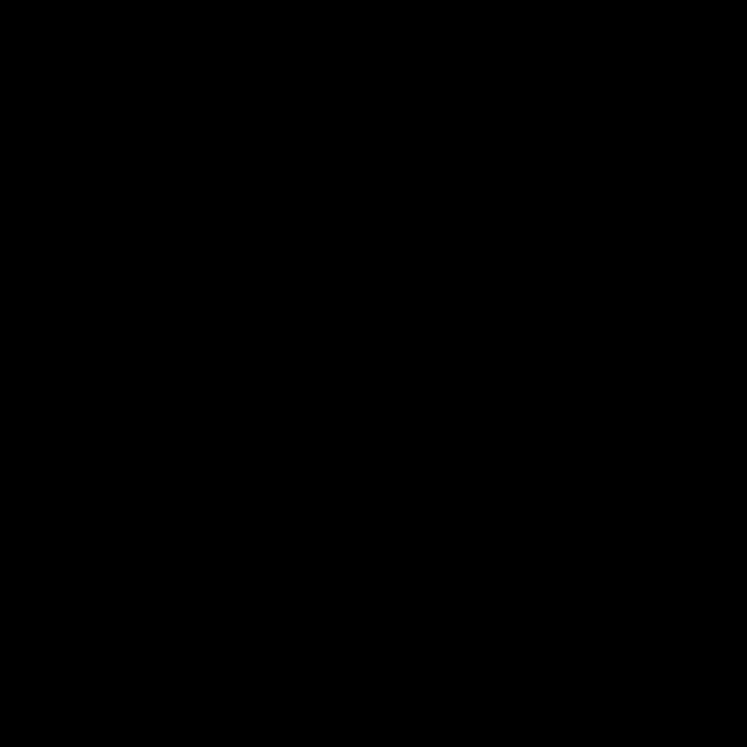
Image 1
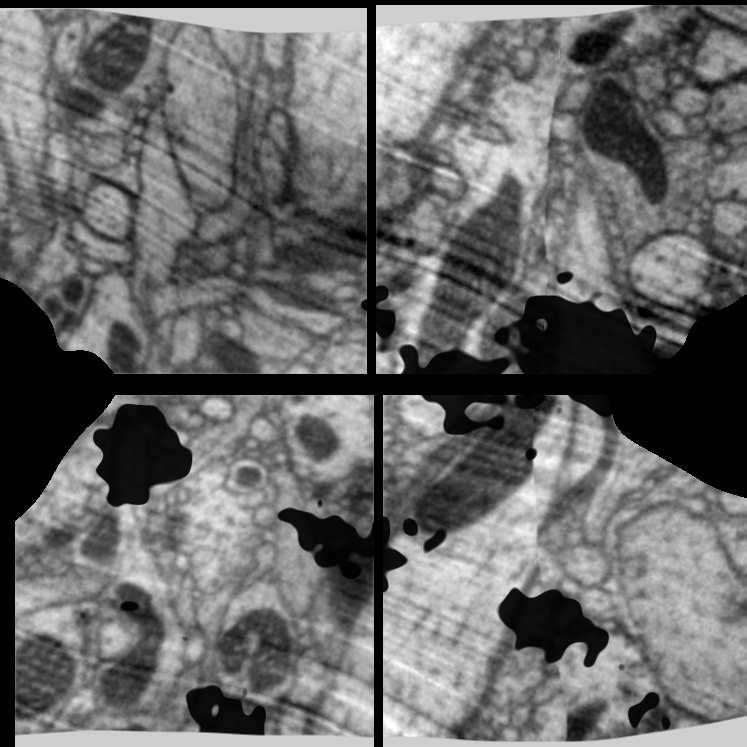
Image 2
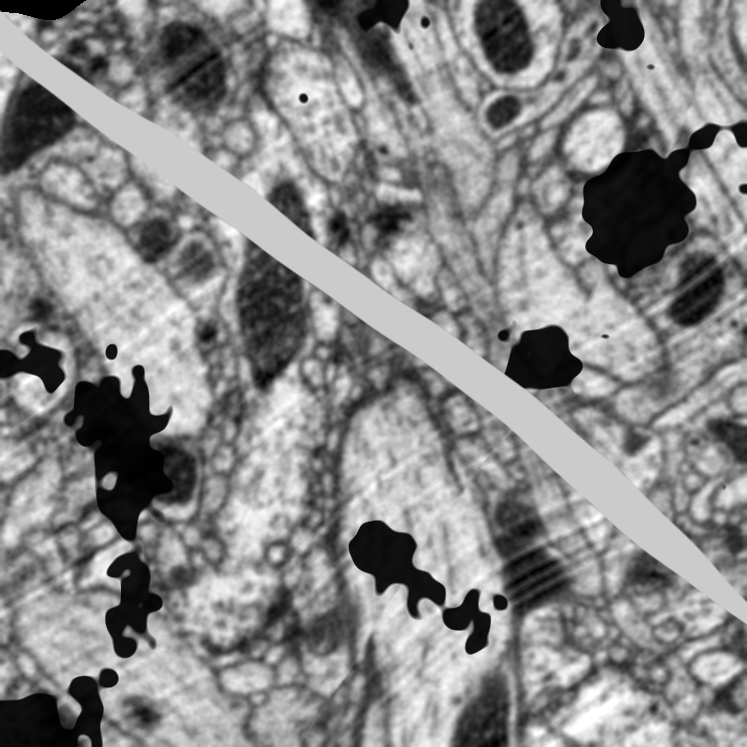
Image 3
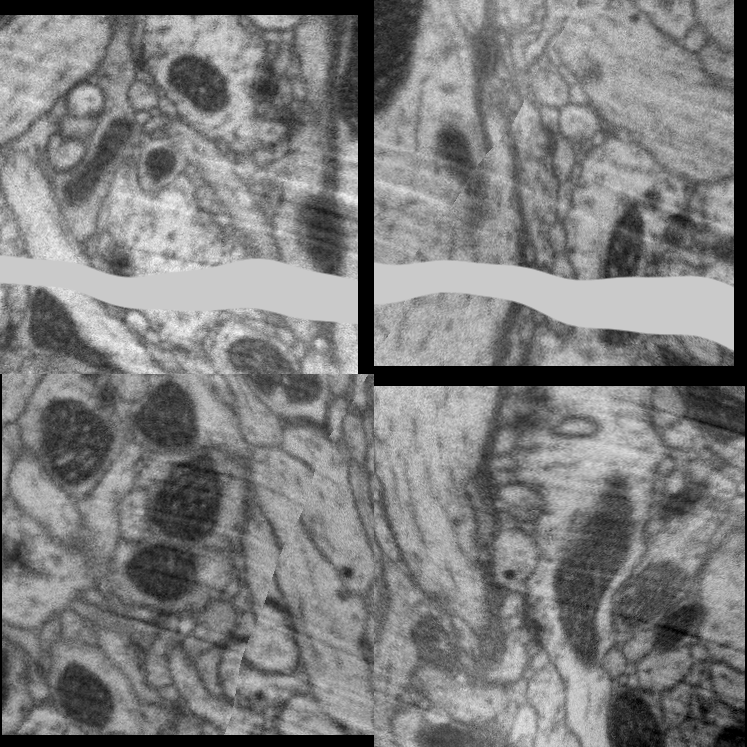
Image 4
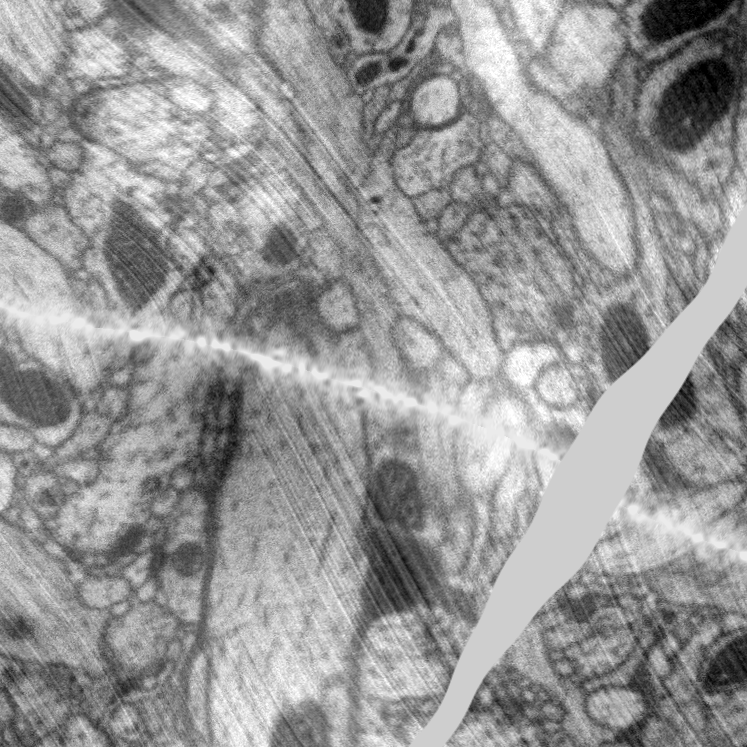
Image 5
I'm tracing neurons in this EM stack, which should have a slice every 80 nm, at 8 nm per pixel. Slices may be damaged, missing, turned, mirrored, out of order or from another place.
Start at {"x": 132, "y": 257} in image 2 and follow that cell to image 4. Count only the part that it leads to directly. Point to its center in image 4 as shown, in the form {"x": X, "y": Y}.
{"x": 271, "y": 689}

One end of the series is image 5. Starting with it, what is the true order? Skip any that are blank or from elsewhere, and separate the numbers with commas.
5, 3, 2, 4

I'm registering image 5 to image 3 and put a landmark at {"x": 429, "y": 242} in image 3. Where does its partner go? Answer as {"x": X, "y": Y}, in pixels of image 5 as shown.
{"x": 290, "y": 187}

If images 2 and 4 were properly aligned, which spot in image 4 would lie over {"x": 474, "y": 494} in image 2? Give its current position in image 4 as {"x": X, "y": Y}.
{"x": 383, "y": 42}

